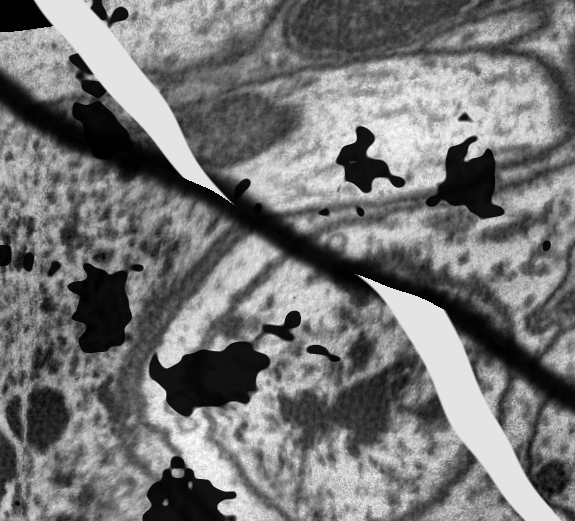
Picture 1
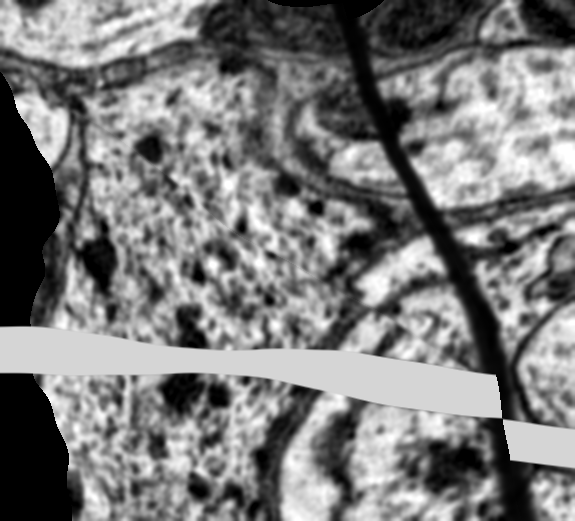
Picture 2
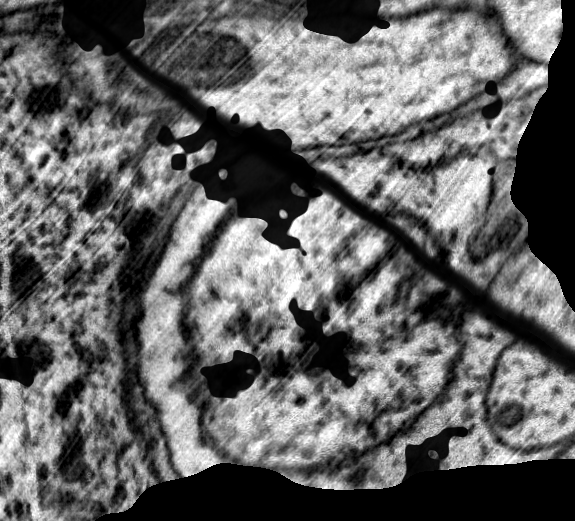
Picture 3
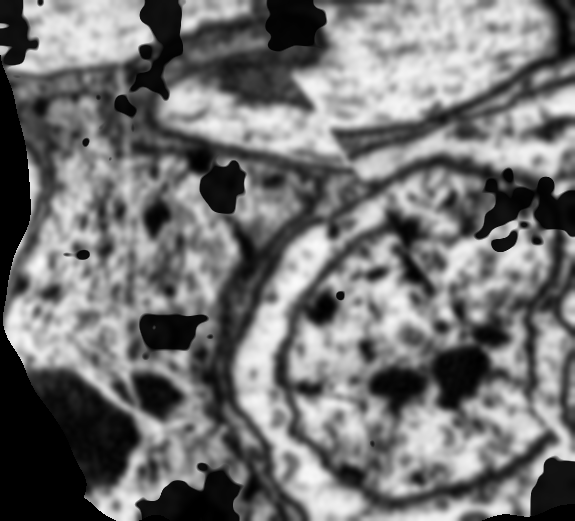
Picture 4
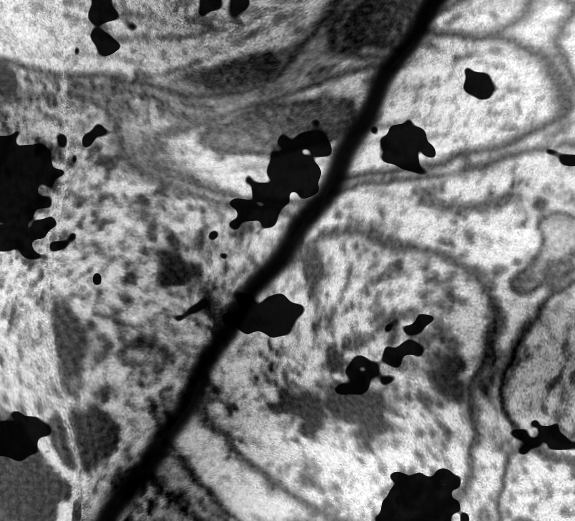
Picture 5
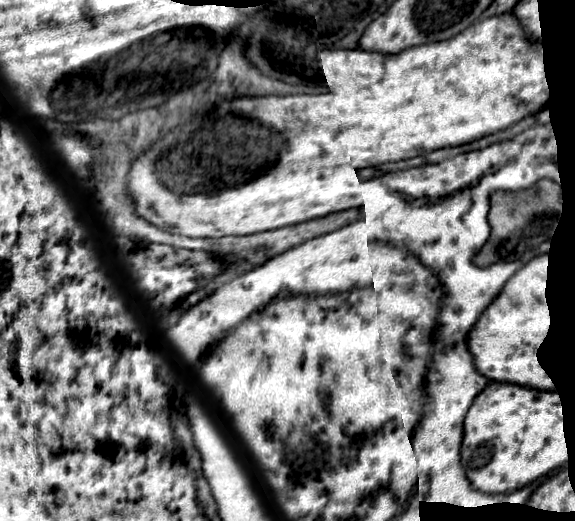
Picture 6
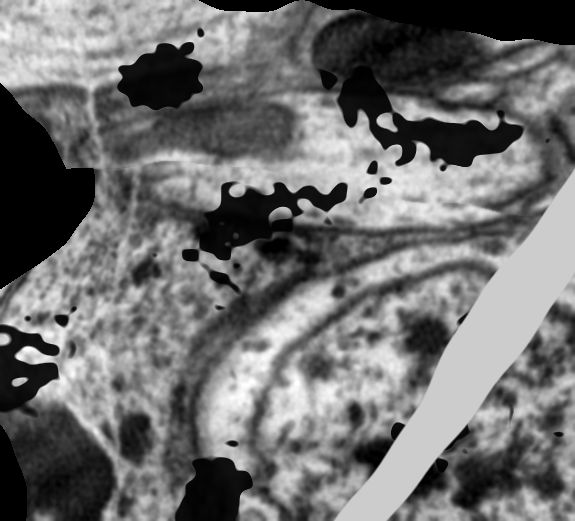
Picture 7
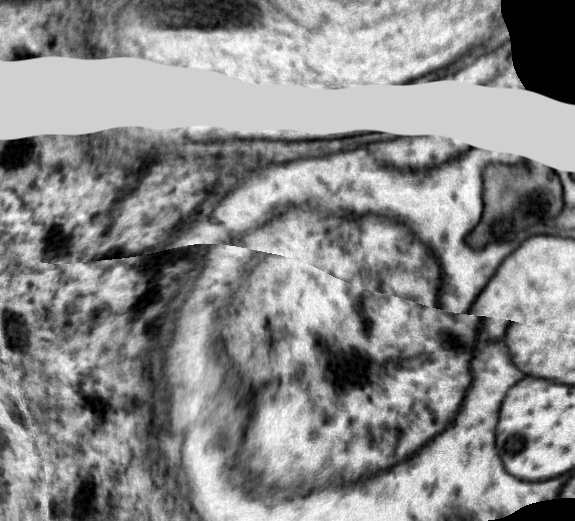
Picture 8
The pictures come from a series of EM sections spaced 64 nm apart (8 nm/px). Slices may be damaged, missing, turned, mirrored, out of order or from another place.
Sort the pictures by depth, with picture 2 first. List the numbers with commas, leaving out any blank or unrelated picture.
2, 6, 8, 3, 5, 1, 4, 7

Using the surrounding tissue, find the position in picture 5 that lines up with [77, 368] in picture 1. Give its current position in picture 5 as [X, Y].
[117, 382]

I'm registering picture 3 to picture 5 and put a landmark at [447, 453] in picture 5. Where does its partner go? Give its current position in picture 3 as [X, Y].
[423, 370]

